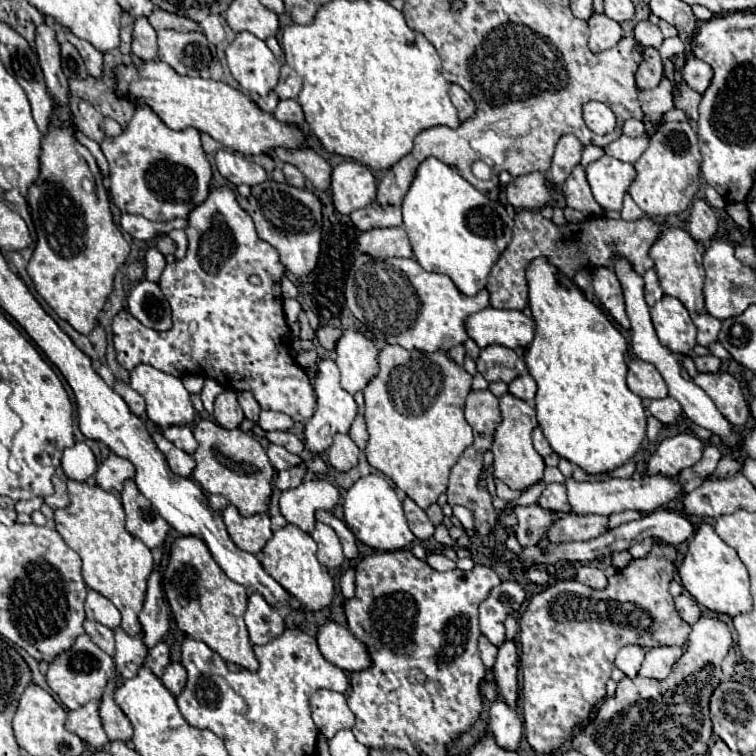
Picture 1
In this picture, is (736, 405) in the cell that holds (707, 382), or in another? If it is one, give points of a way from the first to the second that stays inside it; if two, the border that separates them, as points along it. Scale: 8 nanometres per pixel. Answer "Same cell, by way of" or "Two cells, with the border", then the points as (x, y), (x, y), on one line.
Same cell, by way of (721, 396)

